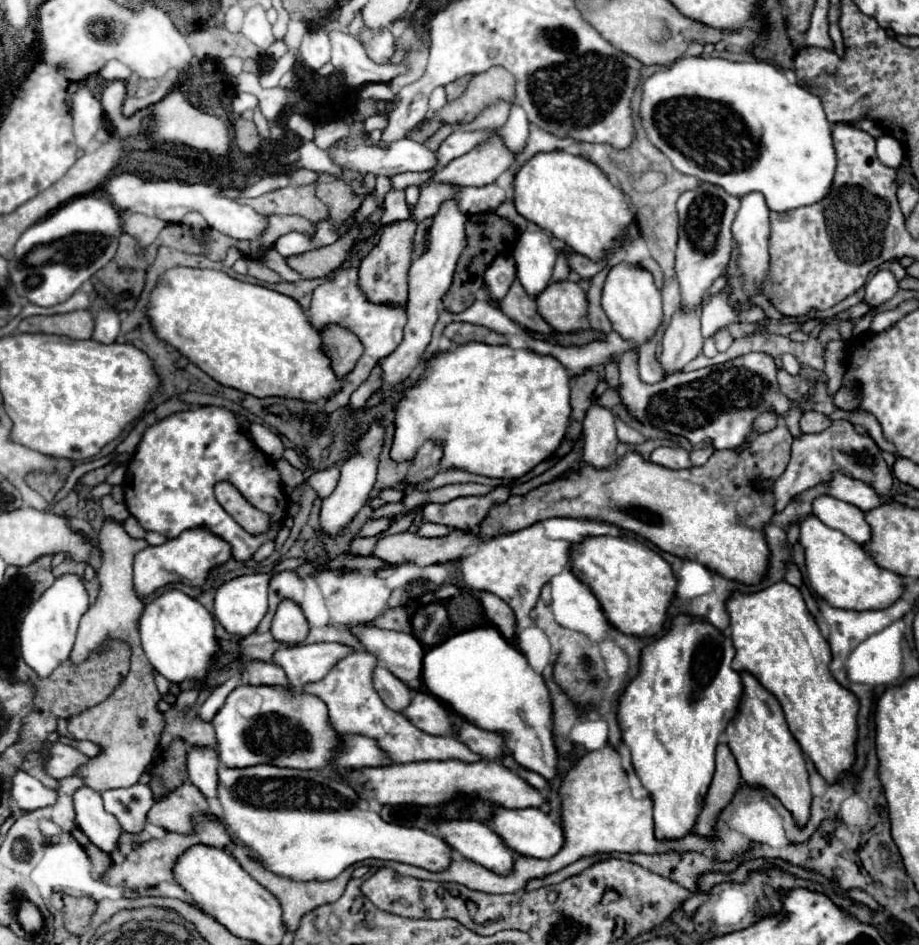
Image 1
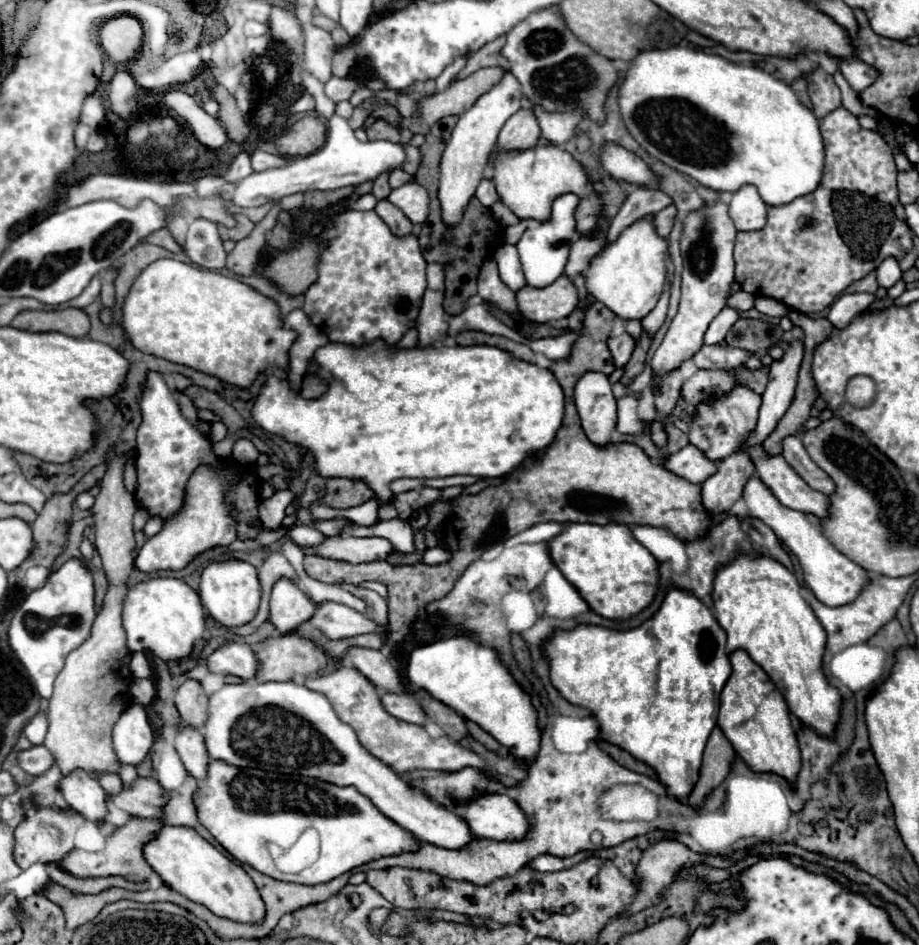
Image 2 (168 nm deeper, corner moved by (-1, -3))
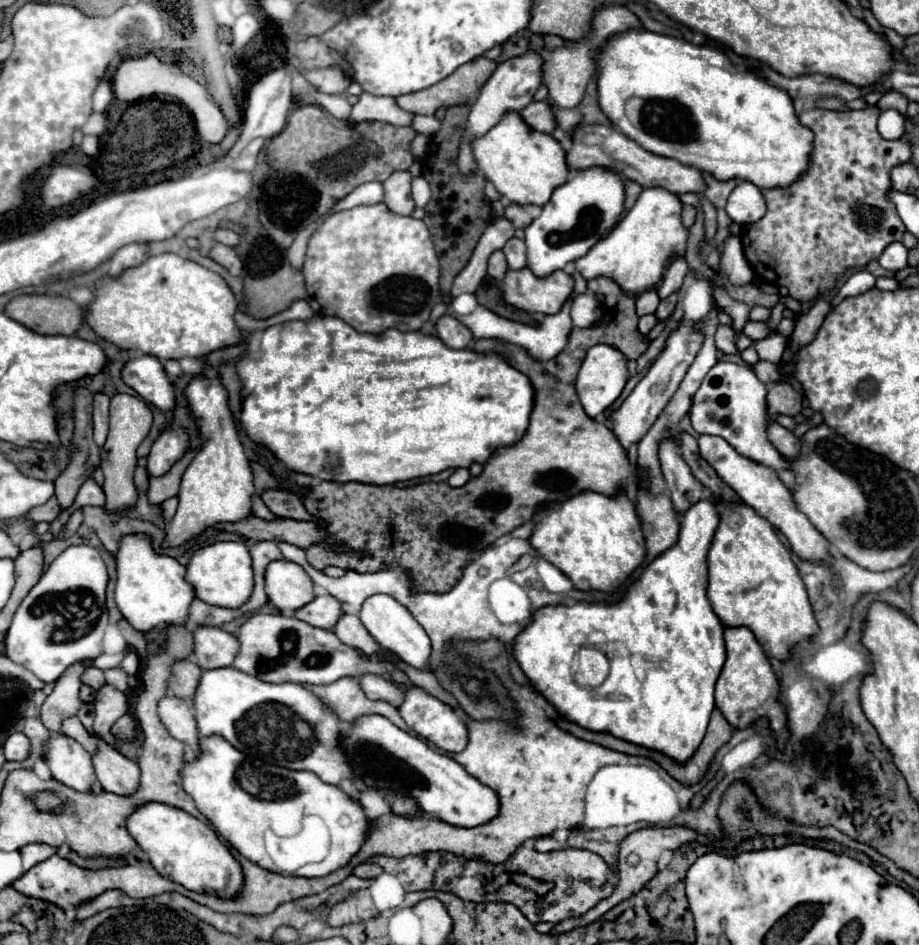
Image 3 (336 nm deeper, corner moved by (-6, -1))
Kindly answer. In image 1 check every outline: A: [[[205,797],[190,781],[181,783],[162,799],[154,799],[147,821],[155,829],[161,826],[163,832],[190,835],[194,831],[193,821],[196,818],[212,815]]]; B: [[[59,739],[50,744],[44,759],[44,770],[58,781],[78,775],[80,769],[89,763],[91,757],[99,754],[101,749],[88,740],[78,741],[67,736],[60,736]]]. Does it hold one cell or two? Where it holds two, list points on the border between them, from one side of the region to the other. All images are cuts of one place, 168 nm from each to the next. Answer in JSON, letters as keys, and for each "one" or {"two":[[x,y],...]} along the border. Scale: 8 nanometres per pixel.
{"A":"one","B":{"two":[[59,741],[76,747],[89,758]]}}

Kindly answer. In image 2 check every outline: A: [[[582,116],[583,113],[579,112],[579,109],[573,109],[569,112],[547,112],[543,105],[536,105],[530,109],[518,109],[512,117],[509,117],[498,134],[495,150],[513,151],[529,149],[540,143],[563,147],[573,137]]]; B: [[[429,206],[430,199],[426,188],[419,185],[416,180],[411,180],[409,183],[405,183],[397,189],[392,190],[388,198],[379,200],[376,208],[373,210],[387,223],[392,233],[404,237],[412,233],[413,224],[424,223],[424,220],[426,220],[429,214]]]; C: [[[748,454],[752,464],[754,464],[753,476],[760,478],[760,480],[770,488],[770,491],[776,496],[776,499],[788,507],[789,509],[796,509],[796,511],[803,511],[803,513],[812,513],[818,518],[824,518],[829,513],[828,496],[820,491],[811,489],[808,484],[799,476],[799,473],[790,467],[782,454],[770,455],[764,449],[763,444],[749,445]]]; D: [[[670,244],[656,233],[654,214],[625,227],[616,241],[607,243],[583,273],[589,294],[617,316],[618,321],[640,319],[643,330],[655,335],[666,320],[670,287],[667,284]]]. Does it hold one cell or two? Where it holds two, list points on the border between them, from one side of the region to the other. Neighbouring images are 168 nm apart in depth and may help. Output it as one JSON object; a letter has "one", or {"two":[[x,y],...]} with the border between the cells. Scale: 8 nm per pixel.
{"A":{"two":[[533,108],[532,110],[540,130],[541,142]]},"B":{"two":[[386,198],[395,204],[412,224]]},"C":"one","D":{"two":[[666,283],[653,307],[640,319]]}}

